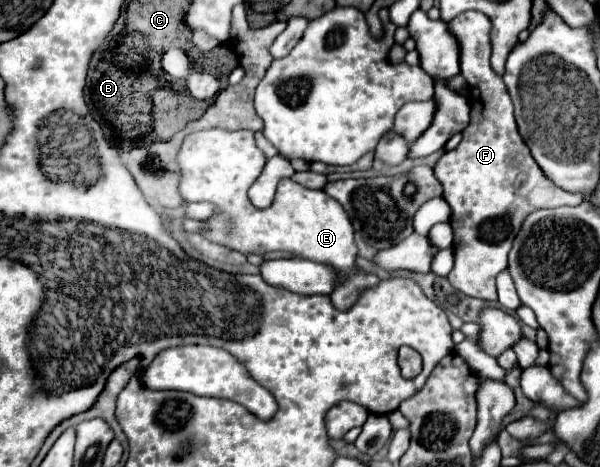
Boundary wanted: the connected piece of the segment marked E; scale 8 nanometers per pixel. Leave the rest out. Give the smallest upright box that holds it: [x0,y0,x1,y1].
[178,128,380,310]

